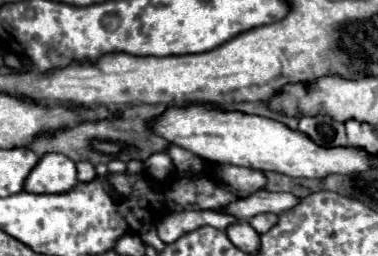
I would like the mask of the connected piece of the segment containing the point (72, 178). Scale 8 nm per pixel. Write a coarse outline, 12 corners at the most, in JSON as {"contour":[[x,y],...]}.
{"contour":[[45,154],[25,192],[57,194],[77,182],[75,162]]}

